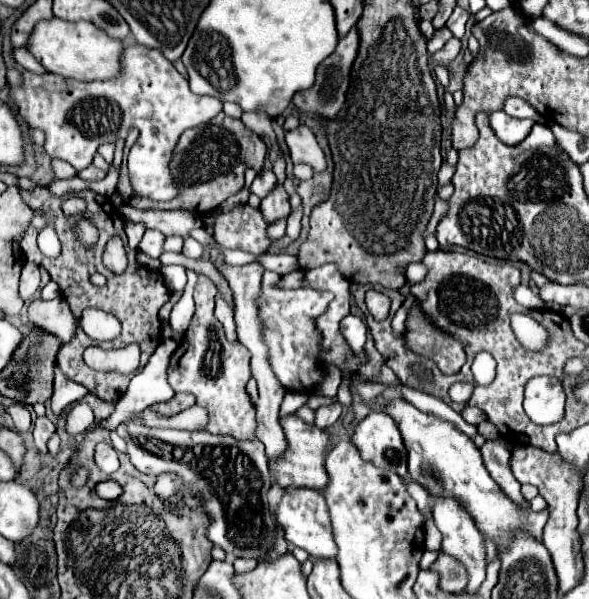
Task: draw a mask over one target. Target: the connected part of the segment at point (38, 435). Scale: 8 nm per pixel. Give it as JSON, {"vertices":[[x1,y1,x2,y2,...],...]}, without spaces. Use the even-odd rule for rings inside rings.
{"vertices":[[37,418,33,422,33,438,35,438,35,446,41,452,47,452,47,440,51,438,51,434,55,432,55,424,49,422,49,418]]}

